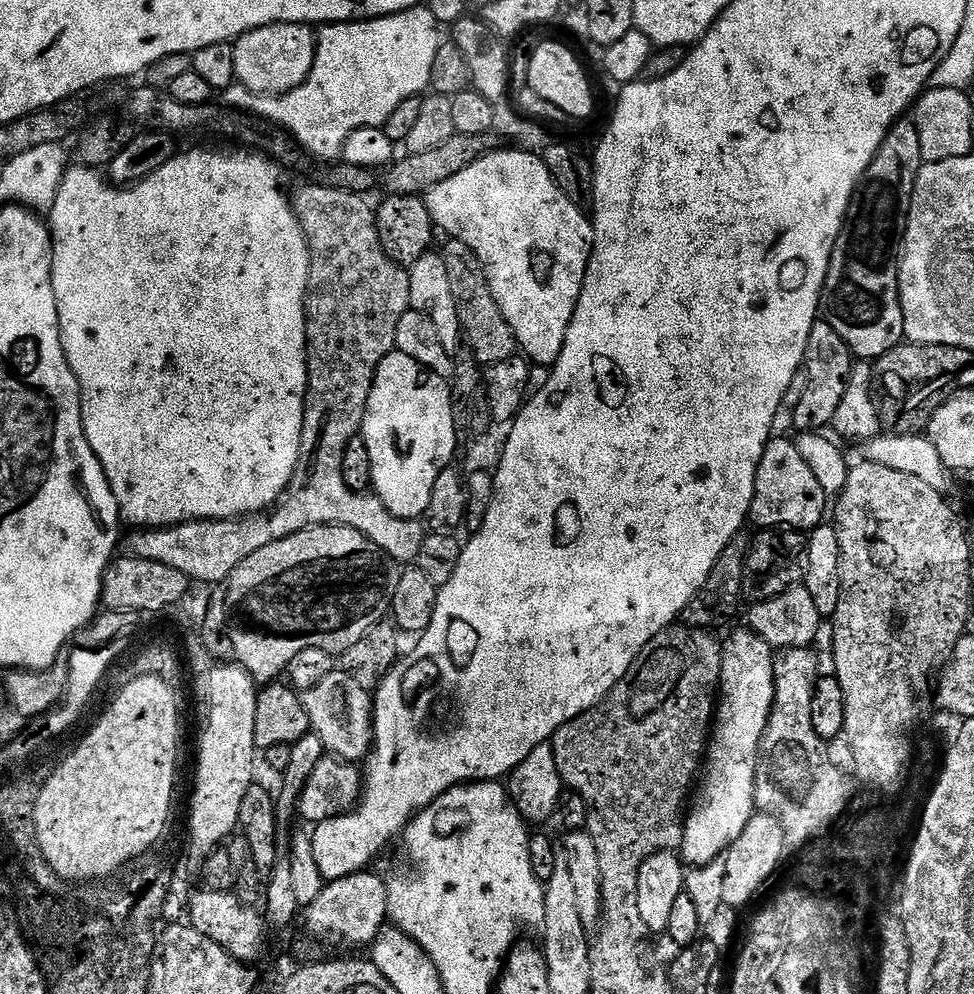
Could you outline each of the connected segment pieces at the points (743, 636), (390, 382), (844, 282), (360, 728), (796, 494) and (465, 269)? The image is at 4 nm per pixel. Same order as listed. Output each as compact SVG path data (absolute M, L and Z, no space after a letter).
M751 630L736 632L722 644L722 666L720 667L720 686L718 703L714 713L714 723L710 729L710 743L706 749L706 763L702 768L704 785L695 789L690 800L690 807L684 817L684 833L678 849L685 865L701 868L710 862L721 859L738 838L742 838L742 830L752 820L757 811L754 798L754 782L756 781L756 763L760 757L762 734L768 725L774 702L774 650Z
M393 350L378 366L368 394L362 435L366 450L370 452L371 487L390 514L403 520L420 520L430 506L430 490L438 482L438 474L453 463L452 455L458 452L454 417L451 409L451 390L441 377L433 376L414 358Z
M901 118L896 121L896 125L886 134L886 138L874 158L874 162L870 162L866 174L860 180L860 185L857 186L855 194L852 195L852 201L848 207L848 217L844 219L844 228L838 234L838 238L834 242L834 250L830 254L830 266L826 270L826 282L820 291L820 310L818 316L823 323L831 326L834 334L838 334L844 340L849 352L860 362L875 362L880 357L885 356L890 350L894 350L904 340L904 323L902 322L902 308L900 306L900 283L898 282L898 266L896 262L898 259L900 239L904 236L904 231L906 230L908 211L910 210L910 202L914 194L914 182L918 178L918 170L920 169L921 163L922 142L918 142L916 125L911 119Z
M335 670L309 687L302 696L306 714L312 723L311 731L322 738L325 749L331 755L349 762L360 762L372 751L372 706L369 689L358 686L354 678Z
M769 439L762 458L758 462L758 474L754 482L754 498L750 513L751 523L756 523L755 527L760 530L811 530L825 519L826 497L824 491L822 486L818 486L818 478L814 478L810 466L806 466L802 454L798 454L795 443L791 439L776 439Z
M460 240L443 241L442 255L446 262L446 275L450 280L450 294L454 294L454 306L458 310L458 322L463 343L473 352L481 366L497 364L513 359L517 355L516 336L510 330L498 302L488 285L488 277L480 266L476 255Z

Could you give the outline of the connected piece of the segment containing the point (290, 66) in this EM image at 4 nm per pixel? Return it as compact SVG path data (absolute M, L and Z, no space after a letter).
M271 24L234 41L234 70L239 87L257 96L281 96L304 84L316 56L317 33L302 24Z

